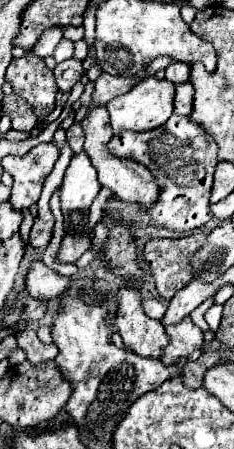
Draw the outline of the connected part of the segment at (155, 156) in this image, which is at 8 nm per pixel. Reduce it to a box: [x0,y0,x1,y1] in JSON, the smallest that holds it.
[104,114,218,234]

